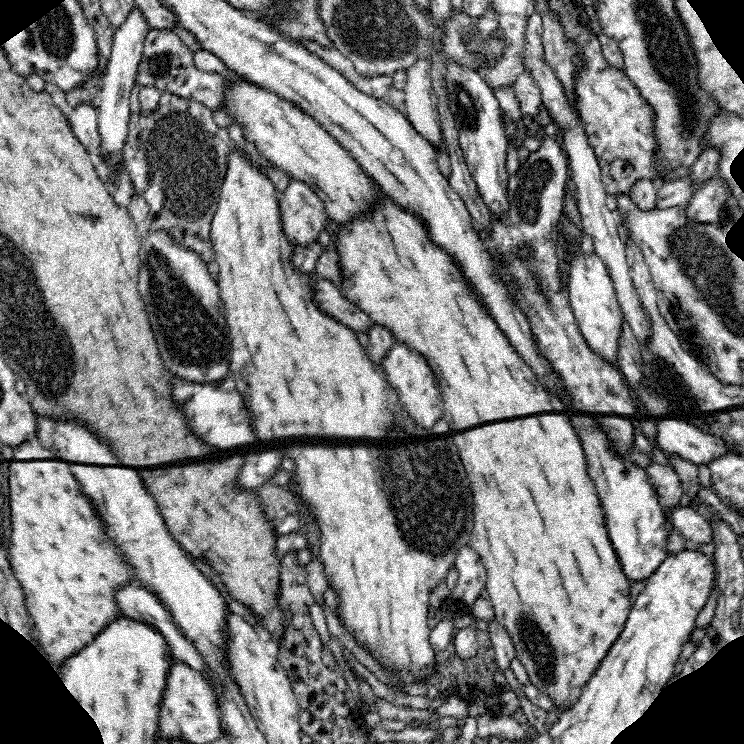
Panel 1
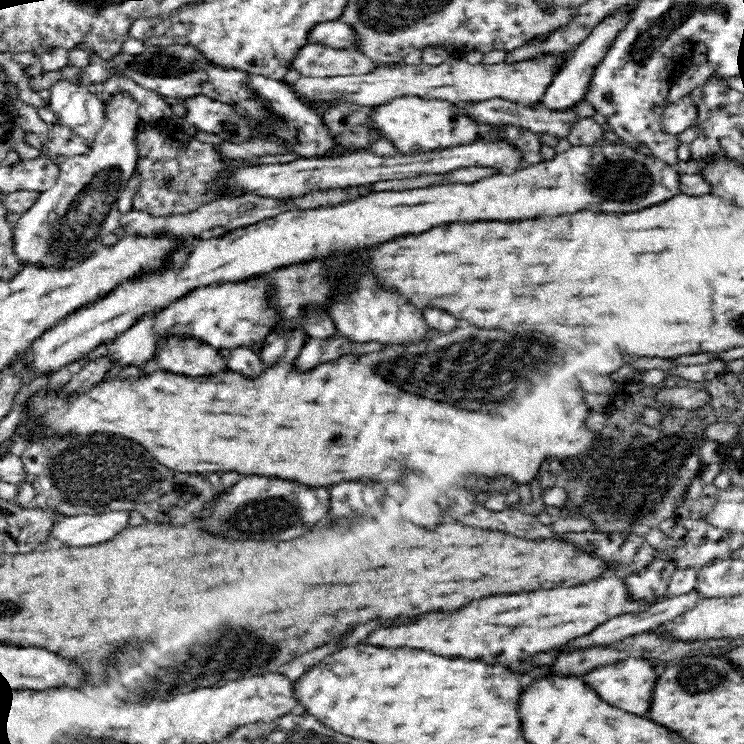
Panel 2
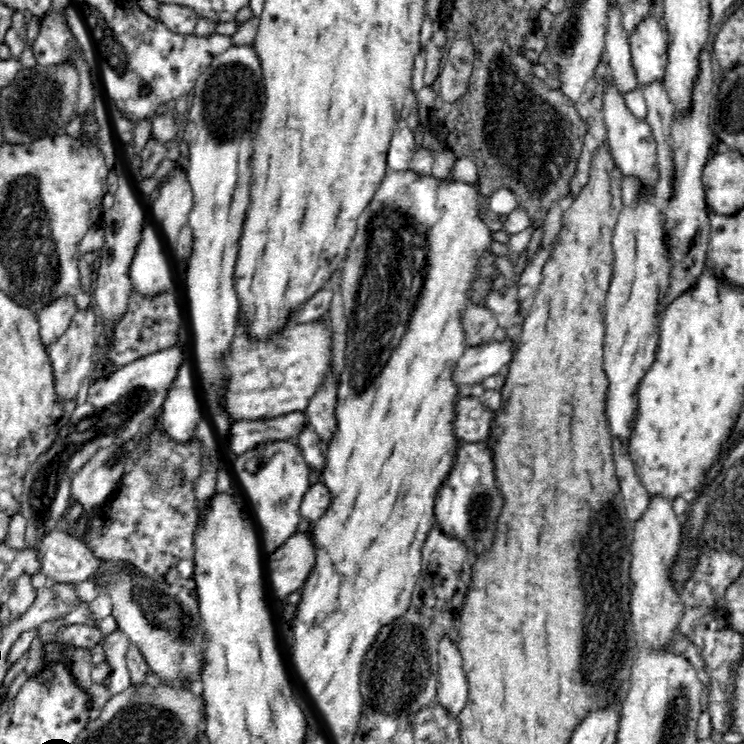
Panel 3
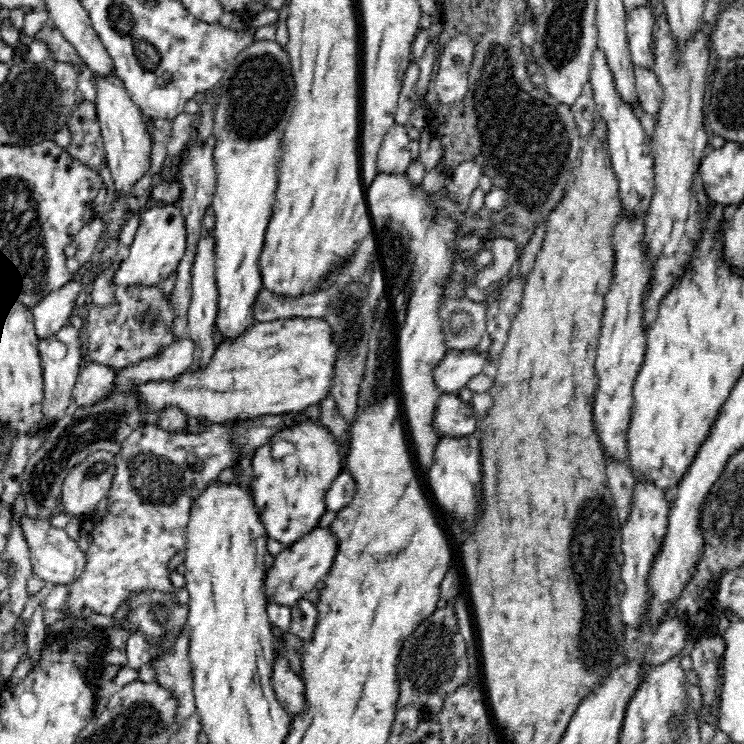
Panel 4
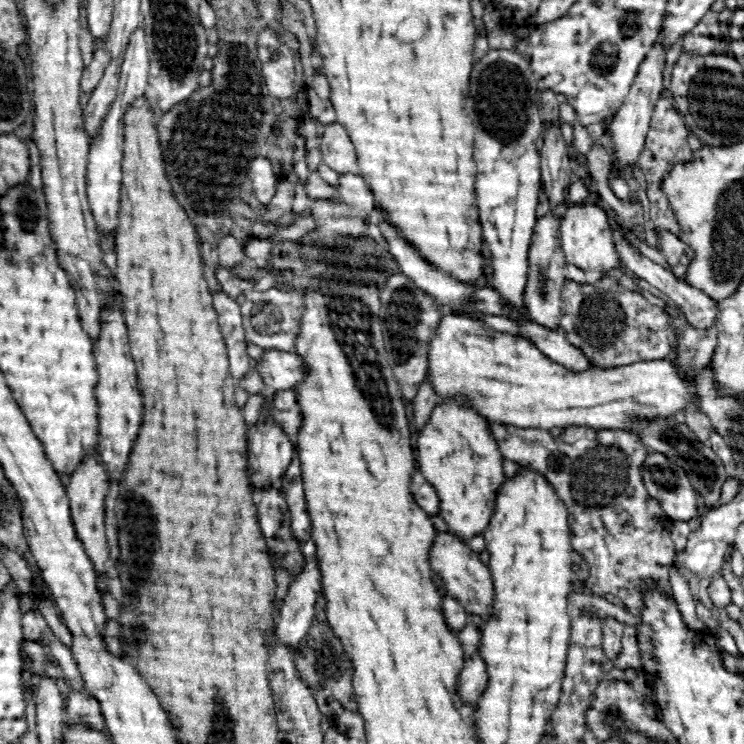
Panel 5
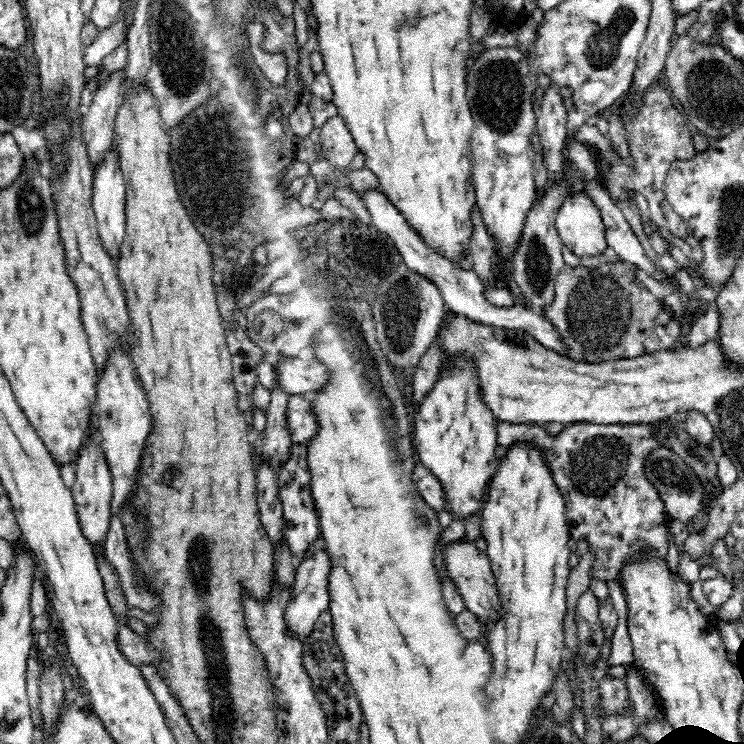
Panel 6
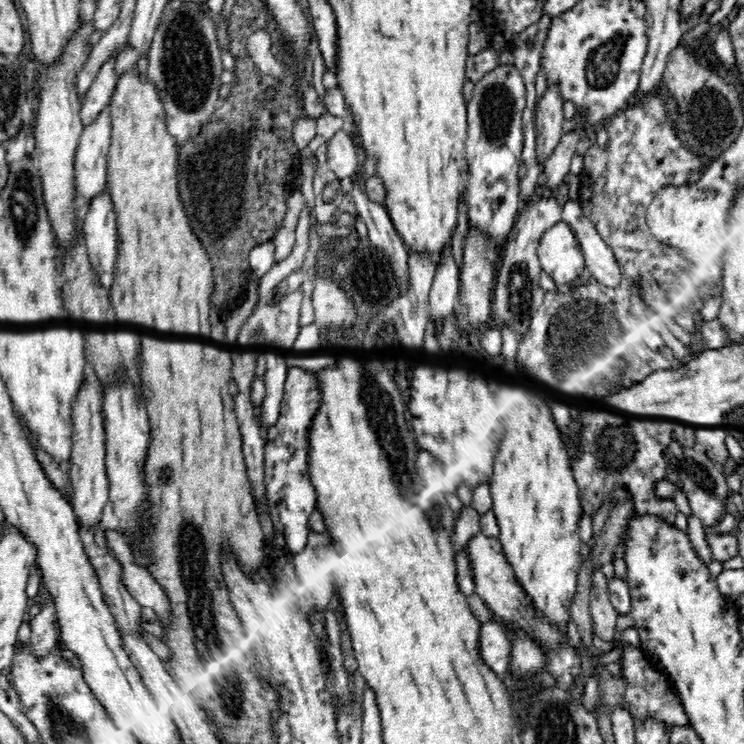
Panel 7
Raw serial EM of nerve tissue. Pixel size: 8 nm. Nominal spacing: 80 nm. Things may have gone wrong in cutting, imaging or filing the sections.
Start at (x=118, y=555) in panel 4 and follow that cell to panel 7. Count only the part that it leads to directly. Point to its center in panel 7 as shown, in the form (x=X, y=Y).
(x=619, y=457)

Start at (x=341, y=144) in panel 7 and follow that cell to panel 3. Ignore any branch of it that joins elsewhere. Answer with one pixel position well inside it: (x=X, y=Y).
(x=400, y=150)

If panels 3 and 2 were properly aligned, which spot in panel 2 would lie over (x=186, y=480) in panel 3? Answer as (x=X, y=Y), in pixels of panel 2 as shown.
(x=221, y=198)

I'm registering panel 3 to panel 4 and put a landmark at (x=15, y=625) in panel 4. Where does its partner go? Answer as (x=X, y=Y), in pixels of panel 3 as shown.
(x=14, y=624)

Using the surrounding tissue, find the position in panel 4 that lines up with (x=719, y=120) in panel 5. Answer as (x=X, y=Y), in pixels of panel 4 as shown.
(x=31, y=119)

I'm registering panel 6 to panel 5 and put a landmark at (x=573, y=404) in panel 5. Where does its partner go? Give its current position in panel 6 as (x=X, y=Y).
(x=571, y=398)

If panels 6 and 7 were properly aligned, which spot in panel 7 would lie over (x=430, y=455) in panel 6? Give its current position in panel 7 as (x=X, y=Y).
(x=426, y=442)

